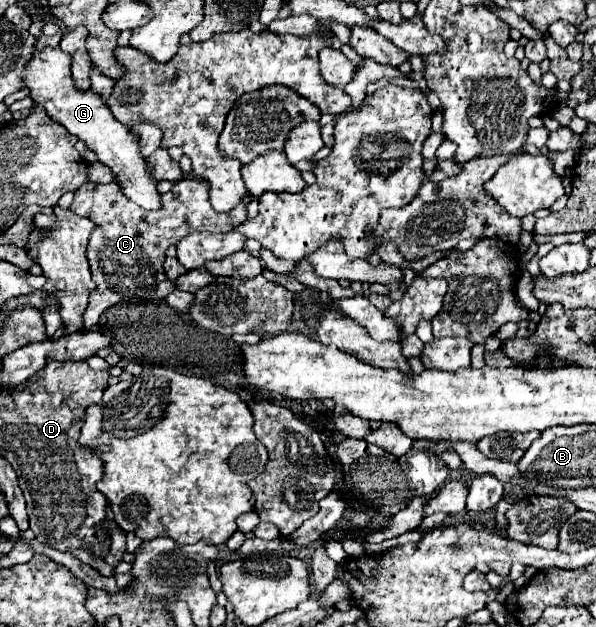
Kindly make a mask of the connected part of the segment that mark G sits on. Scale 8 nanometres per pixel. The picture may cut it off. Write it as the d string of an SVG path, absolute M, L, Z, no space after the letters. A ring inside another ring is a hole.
M44 48L34 52L32 60L24 70L24 82L30 88L30 98L36 104L42 104L48 116L60 122L70 134L78 136L86 146L96 154L98 162L108 166L124 192L124 196L136 202L144 210L160 208L160 192L156 188L156 180L150 174L150 164L140 154L138 136L130 132L128 126L122 126L102 98L92 90L78 90L70 72L70 54L64 54L60 48Z

